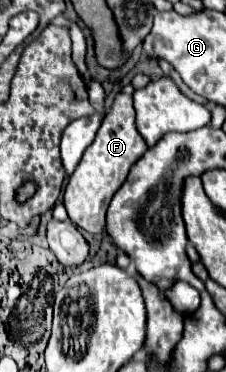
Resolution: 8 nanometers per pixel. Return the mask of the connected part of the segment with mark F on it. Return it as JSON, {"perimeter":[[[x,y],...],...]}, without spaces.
{"perimeter":[[[118,93],[110,113],[104,117],[104,121],[96,133],[94,143],[86,149],[74,175],[66,181],[66,191],[64,191],[66,211],[68,211],[70,219],[78,225],[78,229],[88,231],[92,235],[98,235],[104,231],[106,209],[108,209],[112,195],[124,183],[134,161],[138,161],[144,155],[144,151],[148,149],[146,141],[142,139],[142,135],[136,129],[134,115],[136,115],[136,111],[132,105],[132,95]]]}

